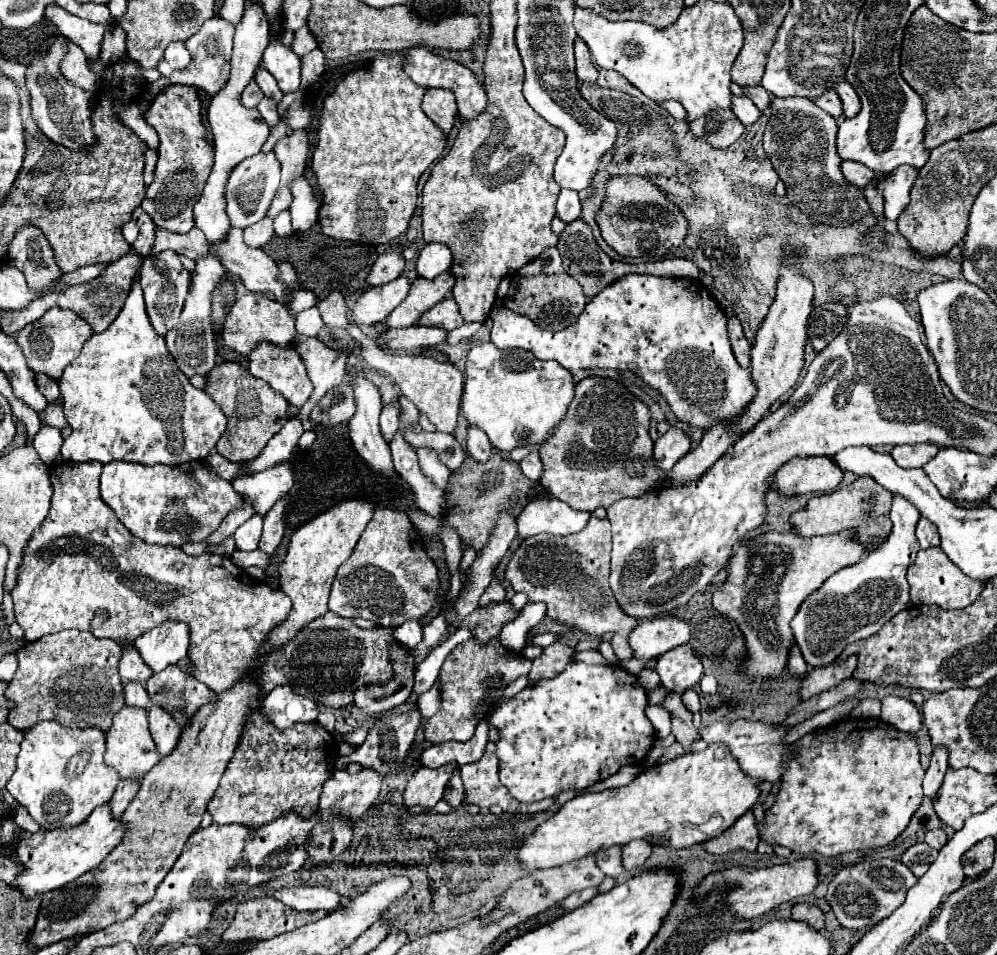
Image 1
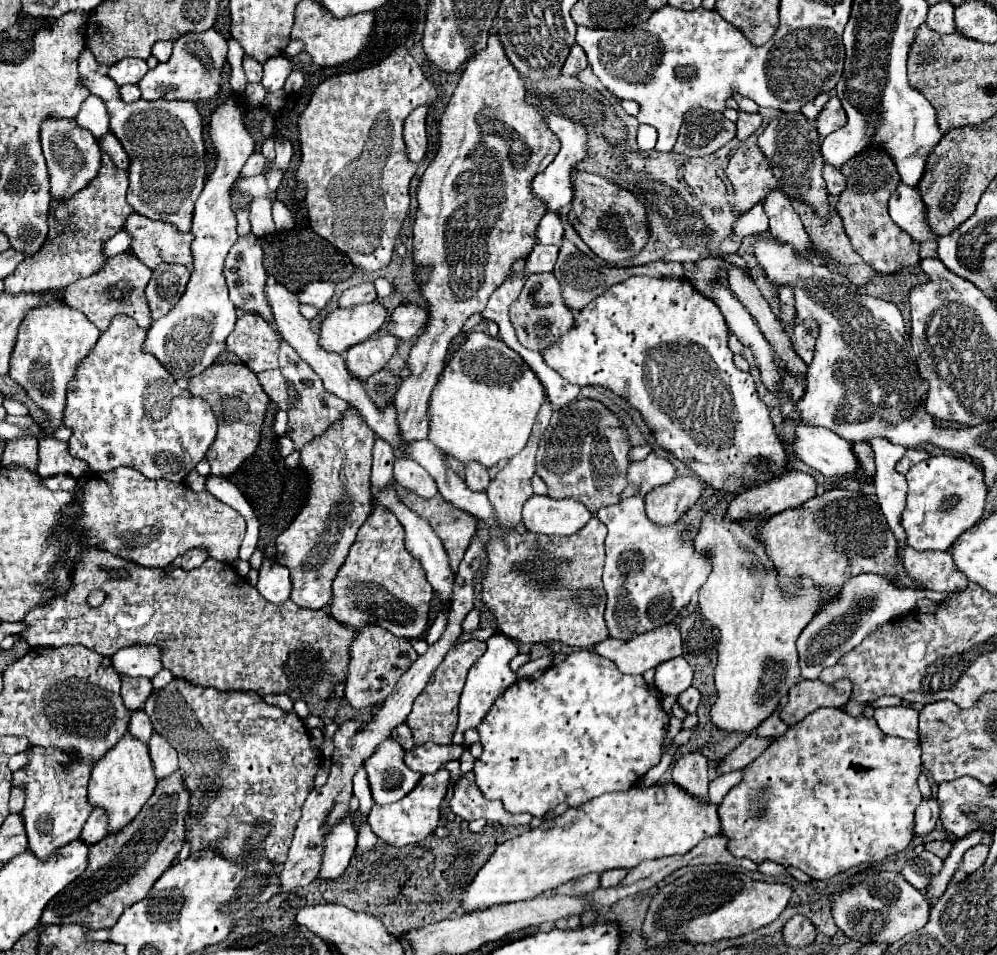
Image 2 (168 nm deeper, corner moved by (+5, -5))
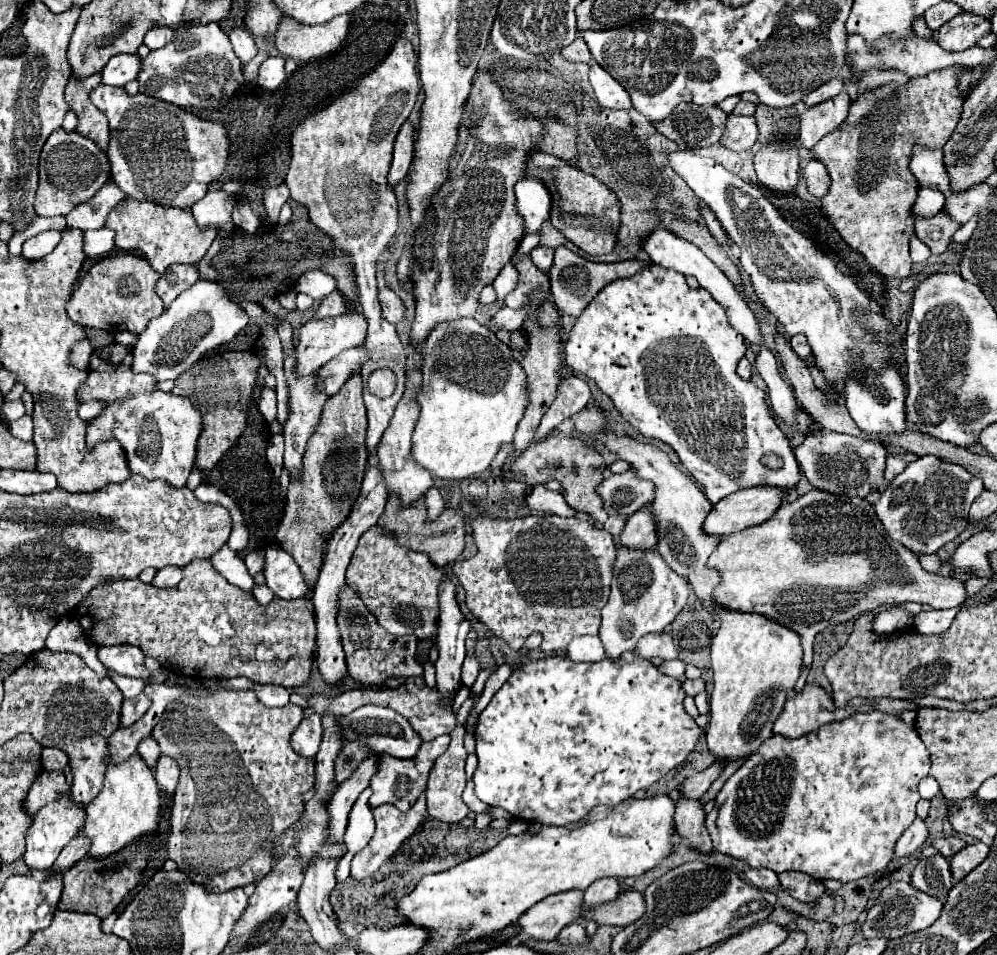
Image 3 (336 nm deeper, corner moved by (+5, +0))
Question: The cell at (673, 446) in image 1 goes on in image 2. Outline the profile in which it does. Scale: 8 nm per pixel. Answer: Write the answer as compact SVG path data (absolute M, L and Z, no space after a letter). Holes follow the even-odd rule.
M651 452L645 460L633 462L627 470L629 486L623 490L623 498L645 496L655 486L667 484L675 478L675 464L657 452Z

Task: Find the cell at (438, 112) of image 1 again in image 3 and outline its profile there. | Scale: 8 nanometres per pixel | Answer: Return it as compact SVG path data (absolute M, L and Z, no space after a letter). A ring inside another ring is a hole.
M405 121L393 145L393 161L387 175L389 187L395 187L401 179L405 179L409 165L413 161L413 147L415 147L415 127L411 125L411 121Z

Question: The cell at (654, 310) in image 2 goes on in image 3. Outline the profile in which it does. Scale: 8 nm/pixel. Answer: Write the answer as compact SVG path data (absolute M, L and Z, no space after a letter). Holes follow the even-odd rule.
M647 263L637 275L617 279L599 291L575 321L565 343L567 365L575 373L593 379L613 399L615 409L643 437L661 439L671 445L713 505L729 493L749 487L781 487L789 491L801 479L801 469L789 447L789 439L769 413L765 391L751 381L743 381L735 371L745 351L745 339L731 327L725 309L709 291L703 287L691 289L685 283L685 275L655 263ZM769 453L781 457L783 465L779 469L769 469L761 463L761 457Z

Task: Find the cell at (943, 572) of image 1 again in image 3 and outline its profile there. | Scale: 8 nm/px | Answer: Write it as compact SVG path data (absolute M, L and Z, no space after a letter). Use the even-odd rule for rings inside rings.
M921 555L919 557L919 563L921 563L921 567L925 571L931 571L931 573L937 573L941 569L941 565L943 565L937 555Z

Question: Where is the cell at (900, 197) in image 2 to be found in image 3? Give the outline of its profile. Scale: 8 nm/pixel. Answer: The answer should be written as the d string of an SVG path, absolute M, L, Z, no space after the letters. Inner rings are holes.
M919 189L917 201L913 205L913 215L923 215L923 217L933 217L939 213L945 205L945 197L937 189Z

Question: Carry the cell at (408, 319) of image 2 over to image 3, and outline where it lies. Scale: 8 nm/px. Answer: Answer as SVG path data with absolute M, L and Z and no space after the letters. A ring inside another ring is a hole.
M389 287L379 289L379 303L381 303L381 311L383 311L385 321L389 321L389 323L393 323L393 325L395 325L395 323L403 317L403 313L405 313L401 299L399 299Z

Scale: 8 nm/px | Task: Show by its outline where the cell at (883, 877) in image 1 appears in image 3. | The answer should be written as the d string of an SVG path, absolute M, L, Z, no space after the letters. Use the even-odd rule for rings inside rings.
M903 881L891 883L889 887L885 887L881 891L875 905L867 911L867 917L865 917L865 923L863 923L863 935L865 937L895 939L895 937L903 937L907 933L927 929L939 919L941 907L943 907L941 899L935 899L935 897L921 893L921 891L913 889L909 883L903 883Z

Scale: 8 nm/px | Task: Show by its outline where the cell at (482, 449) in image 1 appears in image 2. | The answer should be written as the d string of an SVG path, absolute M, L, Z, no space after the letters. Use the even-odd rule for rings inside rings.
M467 464L465 466L465 482L471 490L485 490L489 486L489 472L487 468L481 468L481 464Z

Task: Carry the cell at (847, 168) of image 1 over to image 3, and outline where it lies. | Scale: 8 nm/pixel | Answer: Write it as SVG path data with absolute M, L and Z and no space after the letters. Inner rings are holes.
M809 161L803 169L803 179L807 183L807 189L813 197L821 199L827 191L829 191L829 185L831 185L831 179L829 179L829 173L825 171L825 167L821 165L821 161Z

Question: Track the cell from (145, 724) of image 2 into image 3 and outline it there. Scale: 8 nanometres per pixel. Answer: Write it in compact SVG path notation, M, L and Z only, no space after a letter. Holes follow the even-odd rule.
M147 737L147 739L139 745L137 753L139 753L141 759L145 761L145 765L149 765L149 769L153 769L153 767L157 765L157 757L161 757L159 745L157 745L157 741L155 741L153 737Z

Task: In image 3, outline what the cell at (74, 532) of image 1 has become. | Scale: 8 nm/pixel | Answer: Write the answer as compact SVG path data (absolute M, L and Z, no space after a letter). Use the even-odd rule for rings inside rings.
M195 559L193 563L185 565L183 579L169 589L155 589L139 579L105 581L89 593L89 597L77 607L77 611L71 613L71 617L81 623L93 645L135 645L143 651L143 655L157 659L163 669L191 679L223 679L241 675L253 683L273 683L291 689L305 685L313 667L313 603L309 599L273 599L267 607L261 607L253 595L227 583L227 579L217 573L207 559Z

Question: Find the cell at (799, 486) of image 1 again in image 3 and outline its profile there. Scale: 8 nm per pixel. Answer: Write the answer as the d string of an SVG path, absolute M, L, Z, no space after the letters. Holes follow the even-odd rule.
M777 487L741 489L713 505L711 513L705 517L703 531L707 535L727 537L747 527L759 525L769 519L773 511L777 511L777 507L787 495L789 493Z

